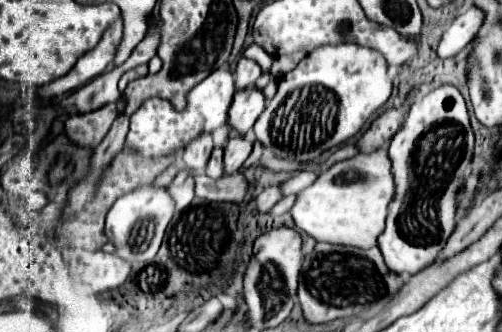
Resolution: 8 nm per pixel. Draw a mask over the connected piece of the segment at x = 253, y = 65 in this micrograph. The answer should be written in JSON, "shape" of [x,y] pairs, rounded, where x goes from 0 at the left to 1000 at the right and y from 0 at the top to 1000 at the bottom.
{"shape":[[[480,172],[476,190],[472,190],[472,214],[468,214],[468,256],[476,268],[488,268],[488,262],[500,262],[508,256],[508,244],[520,232],[520,202],[512,196],[512,184],[504,178],[492,178],[492,172]]]}

